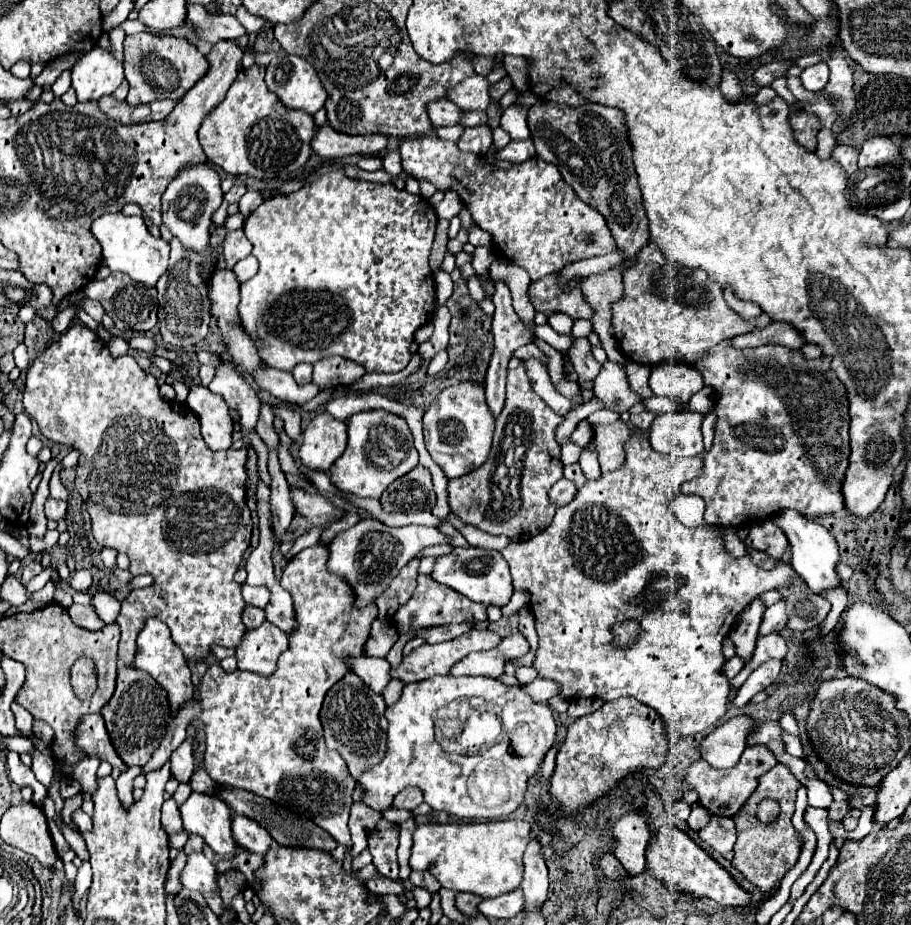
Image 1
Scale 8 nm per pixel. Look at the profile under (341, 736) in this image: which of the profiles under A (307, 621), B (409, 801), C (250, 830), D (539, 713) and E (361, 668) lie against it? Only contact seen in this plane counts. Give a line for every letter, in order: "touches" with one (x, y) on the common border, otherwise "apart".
A: touches (323, 730)
B: apart
C: apart
D: touches (385, 745)
E: touches (364, 682)

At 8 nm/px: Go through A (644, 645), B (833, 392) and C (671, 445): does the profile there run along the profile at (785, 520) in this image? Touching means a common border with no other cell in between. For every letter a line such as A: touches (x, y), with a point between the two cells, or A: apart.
A: touches (794, 570)
B: touches (792, 509)
C: apart

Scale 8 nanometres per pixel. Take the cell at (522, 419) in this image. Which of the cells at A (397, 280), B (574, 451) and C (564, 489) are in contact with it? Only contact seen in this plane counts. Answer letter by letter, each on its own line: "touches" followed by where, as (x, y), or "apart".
A: apart
B: touches (559, 456)
C: touches (549, 491)

